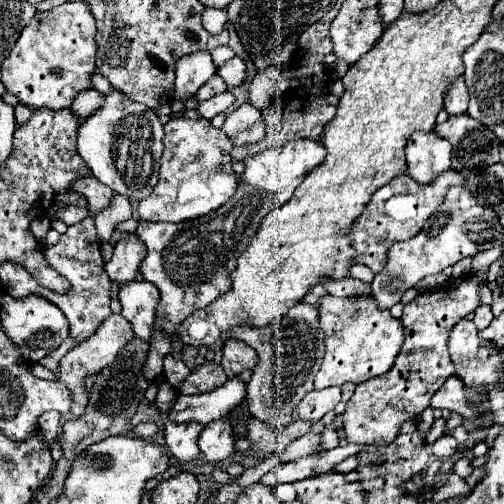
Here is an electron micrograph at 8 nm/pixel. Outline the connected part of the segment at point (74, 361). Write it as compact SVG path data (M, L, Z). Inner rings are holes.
M111 315L109 321L105 321L105 325L101 325L101 329L95 333L95 337L91 337L85 345L77 345L73 347L73 351L69 351L61 361L59 361L59 375L57 379L63 381L73 397L71 403L71 413L75 417L79 417L81 413L85 413L87 407L87 395L85 395L85 377L99 373L103 367L107 367L115 355L119 353L119 349L129 341L129 337L133 337L133 329L129 329L129 323L125 321L125 317L121 315Z

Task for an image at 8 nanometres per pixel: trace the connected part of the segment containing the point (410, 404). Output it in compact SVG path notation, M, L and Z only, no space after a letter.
M467 275L457 285L449 285L437 291L419 293L409 305L403 307L401 323L405 327L405 343L397 361L385 377L375 377L357 385L355 395L347 403L347 411L341 415L347 441L361 445L389 445L401 431L401 425L415 419L423 409L429 407L433 393L451 377L453 361L449 359L447 339L463 317L473 313L481 305L481 287L487 279Z

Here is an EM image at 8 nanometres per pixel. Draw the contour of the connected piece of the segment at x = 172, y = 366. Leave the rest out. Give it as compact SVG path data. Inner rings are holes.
M167 355L165 357L165 375L167 375L167 381L173 385L173 389L179 389L181 383L189 377L191 369L183 363L183 361L177 361L173 359L173 355Z

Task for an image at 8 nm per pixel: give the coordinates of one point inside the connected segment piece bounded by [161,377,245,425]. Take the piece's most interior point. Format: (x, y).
(207, 407)

